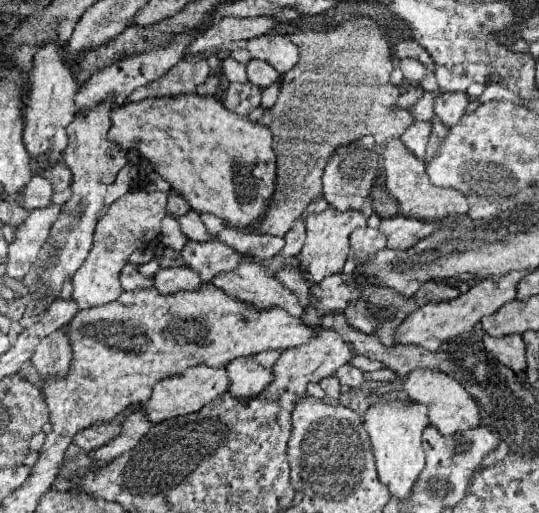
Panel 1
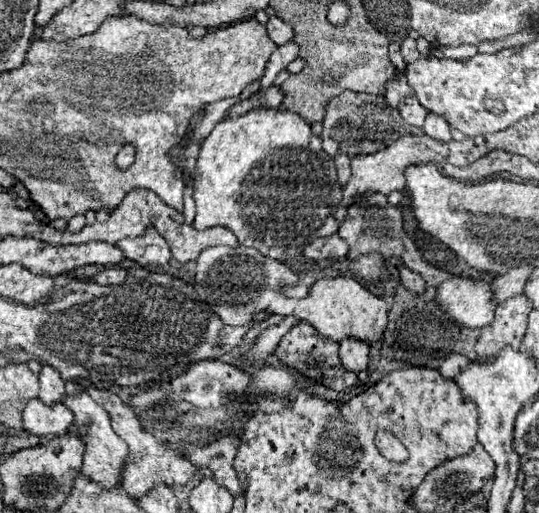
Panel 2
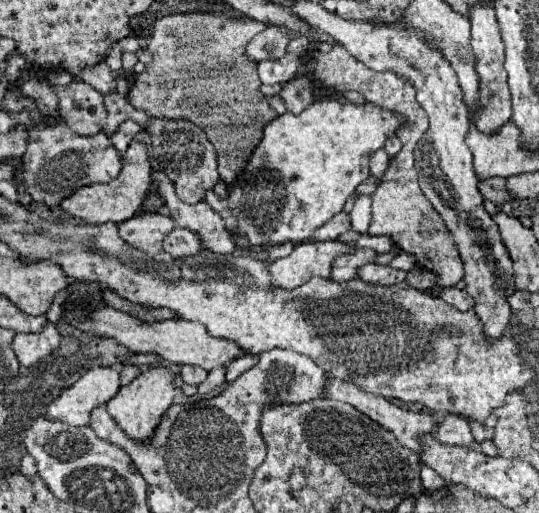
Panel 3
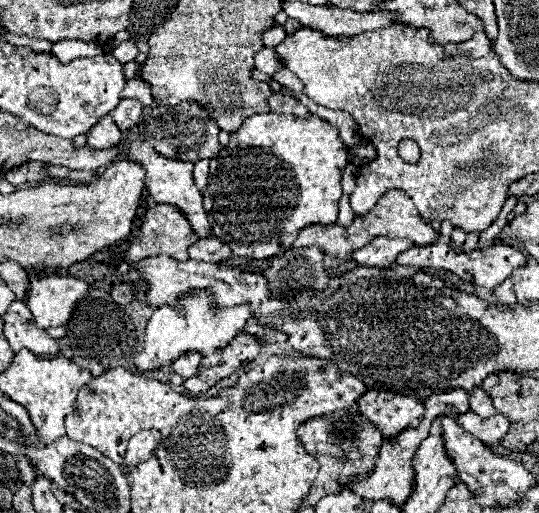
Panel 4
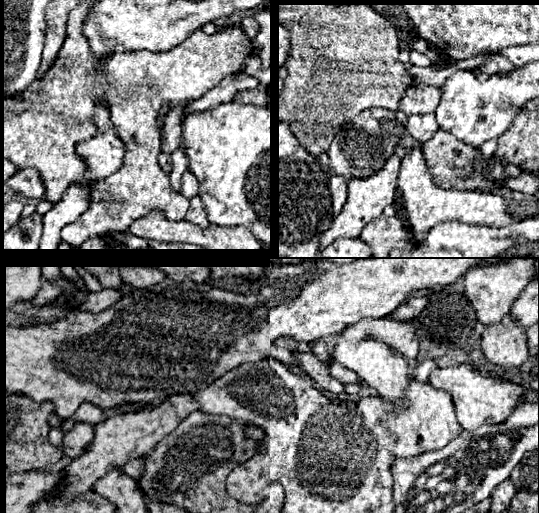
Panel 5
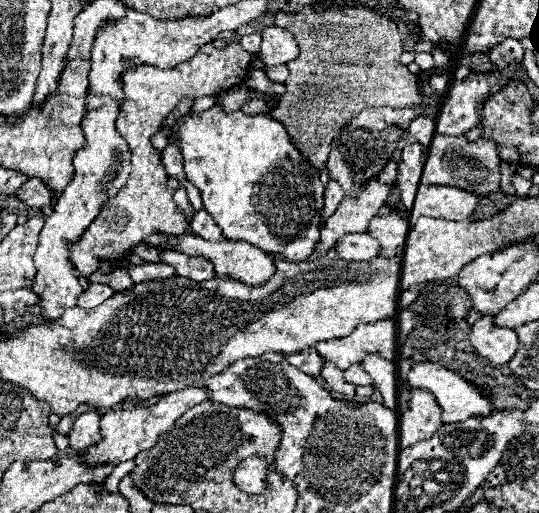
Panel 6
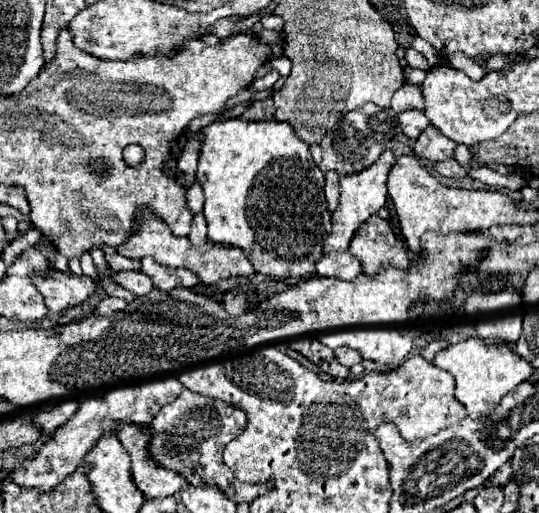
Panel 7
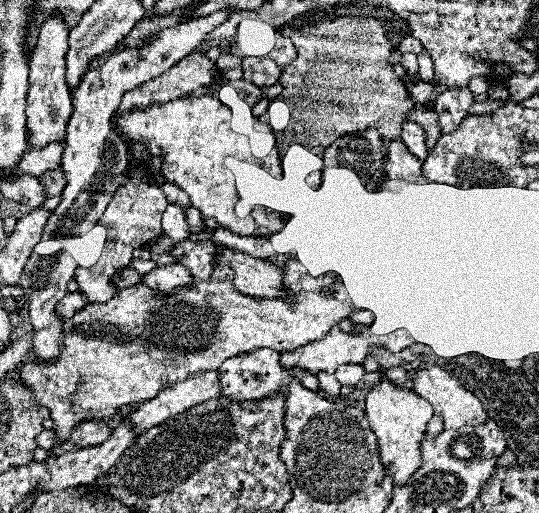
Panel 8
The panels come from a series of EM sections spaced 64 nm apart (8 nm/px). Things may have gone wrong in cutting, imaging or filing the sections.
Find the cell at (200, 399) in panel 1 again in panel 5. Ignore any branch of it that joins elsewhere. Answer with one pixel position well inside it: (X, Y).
(119, 440)

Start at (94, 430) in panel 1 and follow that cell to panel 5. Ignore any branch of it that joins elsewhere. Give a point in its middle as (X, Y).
(74, 443)

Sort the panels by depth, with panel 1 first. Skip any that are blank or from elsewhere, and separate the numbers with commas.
1, 8, 3, 6, 5, 7, 4, 2

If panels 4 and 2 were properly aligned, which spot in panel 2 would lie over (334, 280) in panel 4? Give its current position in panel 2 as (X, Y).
(194, 285)

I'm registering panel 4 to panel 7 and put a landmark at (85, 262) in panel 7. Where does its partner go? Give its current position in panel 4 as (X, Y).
(458, 246)

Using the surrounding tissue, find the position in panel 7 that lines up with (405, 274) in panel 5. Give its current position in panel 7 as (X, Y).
(412, 291)

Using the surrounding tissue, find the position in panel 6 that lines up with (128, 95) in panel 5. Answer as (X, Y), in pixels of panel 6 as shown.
(132, 104)

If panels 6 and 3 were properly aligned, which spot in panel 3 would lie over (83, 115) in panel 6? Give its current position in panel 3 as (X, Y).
(460, 114)

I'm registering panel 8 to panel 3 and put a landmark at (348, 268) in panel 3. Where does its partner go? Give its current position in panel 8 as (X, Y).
(190, 268)

